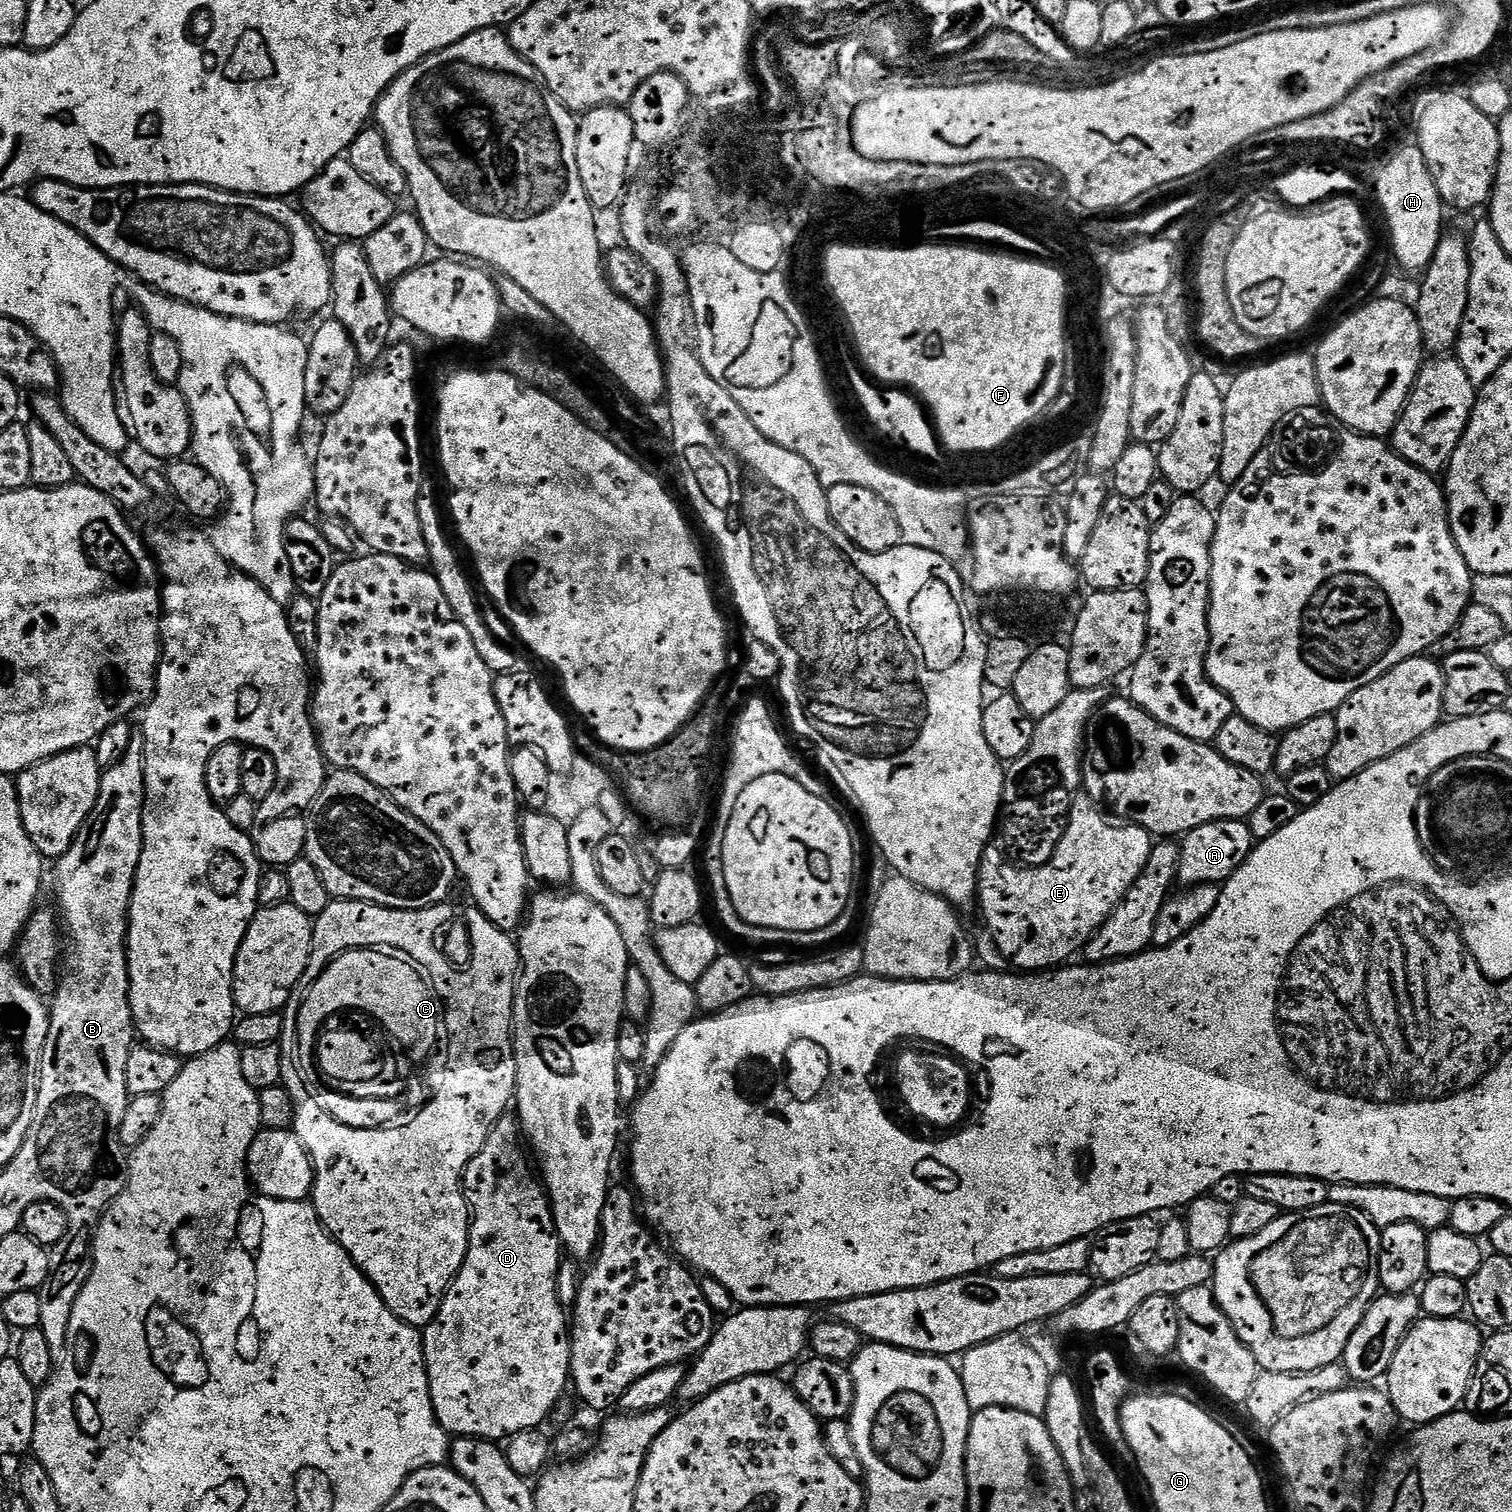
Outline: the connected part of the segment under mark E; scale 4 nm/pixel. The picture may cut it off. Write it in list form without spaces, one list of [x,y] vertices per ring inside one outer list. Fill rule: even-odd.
[[[1077,795],[1072,801],[1068,828],[1051,862],[1041,868],[1021,868],[1009,862],[996,846],[984,852],[978,905],[997,950],[1013,964],[1013,969],[1036,974],[1067,965],[1071,961],[1068,959],[1075,952],[1077,955],[1112,917],[1130,886],[1143,874],[1152,853],[1152,833],[1127,822],[1111,824],[1107,818],[1087,795]]]

